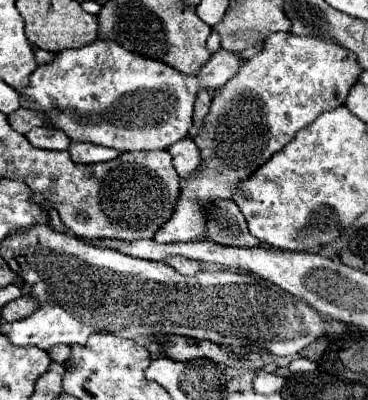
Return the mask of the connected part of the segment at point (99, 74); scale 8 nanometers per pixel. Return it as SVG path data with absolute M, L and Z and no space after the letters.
M98 38L92 44L86 44L82 48L58 52L50 64L38 66L28 78L30 84L18 90L20 106L34 112L42 112L50 120L52 128L62 130L70 138L70 142L90 142L90 144L108 146L120 152L166 150L178 140L188 136L188 130L192 126L192 108L196 100L196 90L200 90L200 86L204 86L206 90L222 88L224 82L236 76L242 62L244 60L240 58L240 54L220 48L204 66L204 70L200 70L198 76L188 76L188 74L176 72L172 66L164 62L144 58L136 52L128 52L114 40Z

